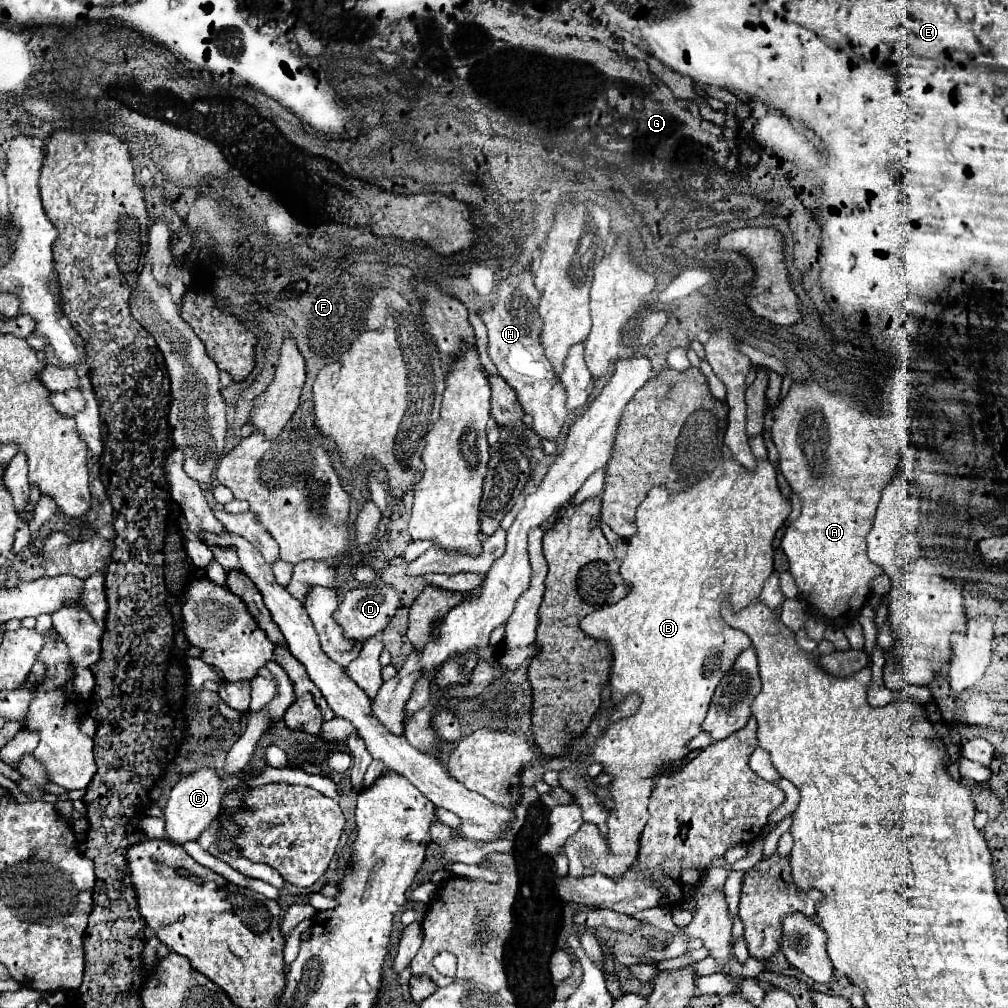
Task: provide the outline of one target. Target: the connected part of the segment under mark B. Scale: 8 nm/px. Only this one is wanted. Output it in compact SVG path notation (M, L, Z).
M733 457L723 459L713 471L683 491L669 493L665 487L653 487L645 501L637 507L637 531L627 539L627 555L621 563L621 575L631 583L631 591L619 603L601 607L579 623L583 633L595 639L605 639L613 649L613 701L619 701L629 693L639 693L641 709L625 721L609 725L609 731L597 735L595 739L591 757L605 765L605 773L613 775L609 793L613 795L615 809L607 821L609 837L601 837L595 825L583 825L565 843L569 873L575 877L603 873L611 879L621 879L621 875L635 861L639 835L649 819L647 801L655 781L683 765L683 757L689 753L687 743L701 733L701 721L707 713L715 687L733 667L739 653L751 647L751 639L745 633L731 629L721 619L721 601L729 597L729 601L735 603L735 611L741 611L751 601L759 599L763 583L773 571L775 533L785 523L789 513L791 503L779 491L777 473L771 461L757 459L757 467L747 471Z

